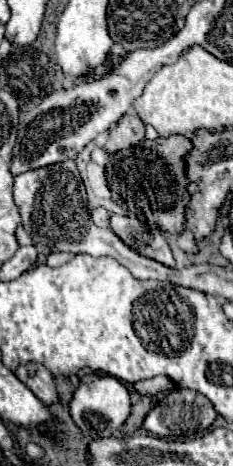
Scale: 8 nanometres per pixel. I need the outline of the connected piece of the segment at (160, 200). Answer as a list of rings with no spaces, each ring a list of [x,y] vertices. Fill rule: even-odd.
[[[172,135],[168,139],[158,137],[156,141],[144,141],[142,145],[118,151],[110,157],[106,167],[108,185],[112,191],[112,199],[128,209],[128,205],[136,205],[144,211],[146,217],[152,217],[162,231],[170,235],[180,235],[186,225],[186,207],[190,203],[186,177],[186,159],[192,151],[192,141],[184,135]]]

